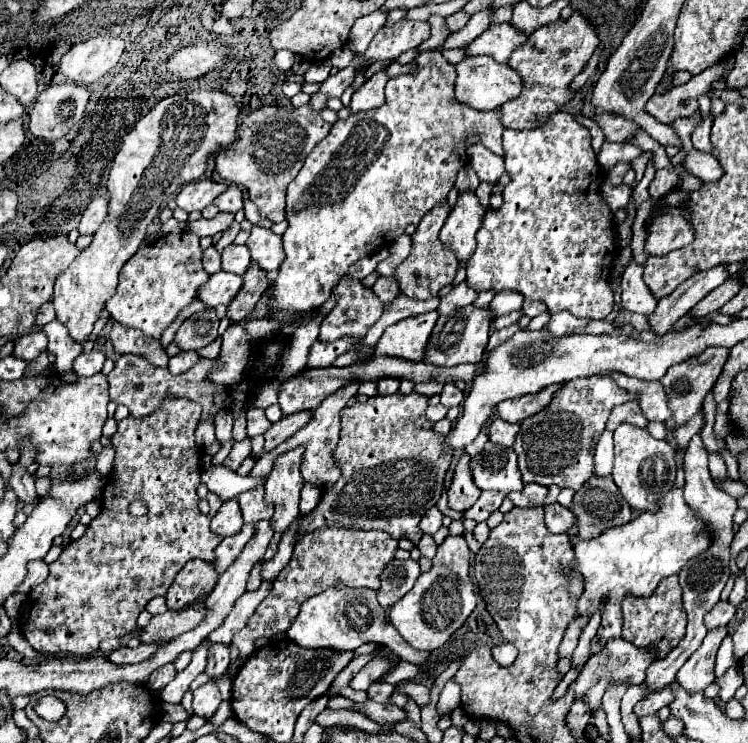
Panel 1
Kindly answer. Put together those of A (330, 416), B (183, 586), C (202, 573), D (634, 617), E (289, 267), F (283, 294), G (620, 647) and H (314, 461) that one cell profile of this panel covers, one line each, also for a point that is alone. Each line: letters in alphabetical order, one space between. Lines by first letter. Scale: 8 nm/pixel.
A H
B C
D
E F
G

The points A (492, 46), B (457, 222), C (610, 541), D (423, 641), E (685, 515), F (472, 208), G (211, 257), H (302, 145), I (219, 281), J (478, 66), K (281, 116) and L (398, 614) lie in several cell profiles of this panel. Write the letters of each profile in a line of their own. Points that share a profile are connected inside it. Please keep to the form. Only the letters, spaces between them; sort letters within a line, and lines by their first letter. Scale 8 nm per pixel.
A
B F
C E
D L
G
H K
I
J

